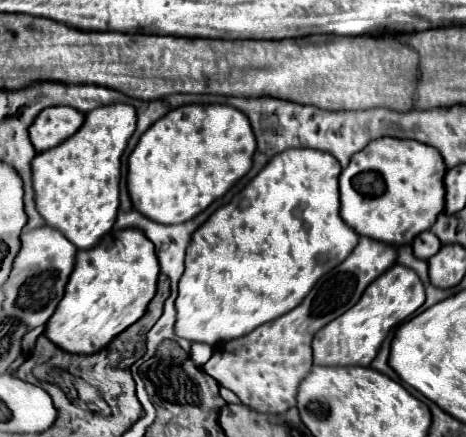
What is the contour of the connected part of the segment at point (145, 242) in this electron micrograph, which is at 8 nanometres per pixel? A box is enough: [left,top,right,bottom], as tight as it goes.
[45,230,159,354]

